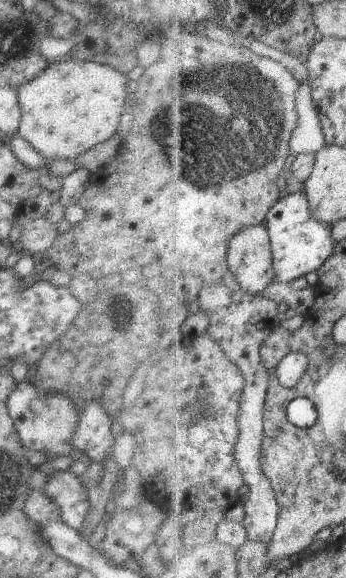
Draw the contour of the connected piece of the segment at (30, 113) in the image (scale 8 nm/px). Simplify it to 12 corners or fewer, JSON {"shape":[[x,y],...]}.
{"shape":[[90,58],[19,86],[17,131],[45,160],[114,137],[127,74]]}

